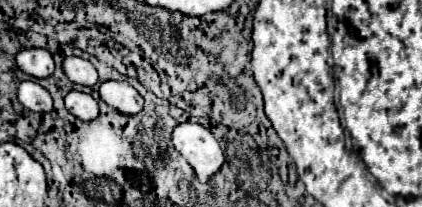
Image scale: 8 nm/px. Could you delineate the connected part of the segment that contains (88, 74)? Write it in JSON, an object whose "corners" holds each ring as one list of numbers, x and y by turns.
{"corners":[[66,57,62,67,64,67,64,73,70,77,72,83,86,85,86,87,98,85,98,71,96,71,96,67,88,59]]}

